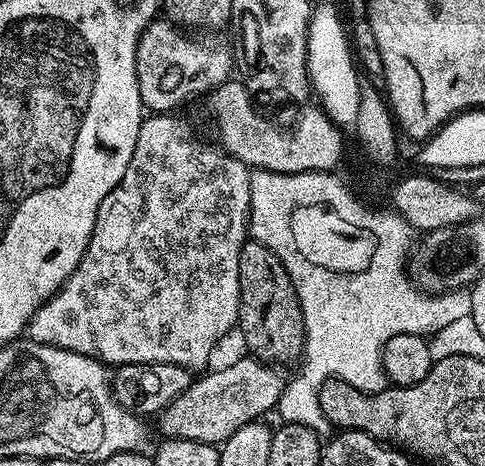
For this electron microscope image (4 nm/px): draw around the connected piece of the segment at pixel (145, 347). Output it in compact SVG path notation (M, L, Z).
M153 113L142 118L139 129L139 141L135 141L135 153L131 153L131 165L127 173L123 173L123 181L103 197L103 205L99 205L99 213L95 217L95 229L91 233L91 241L71 277L55 294L29 318L28 338L36 343L51 345L59 349L67 349L71 353L86 355L98 359L106 365L122 363L170 363L187 368L191 373L200 372L210 366L209 358L217 347L217 342L237 327L239 313L239 253L247 241L249 230L249 206L251 205L251 185L249 184L250 168L233 155L222 151L220 146L212 142L193 143L189 136L189 127L181 119L173 119L169 113Z

